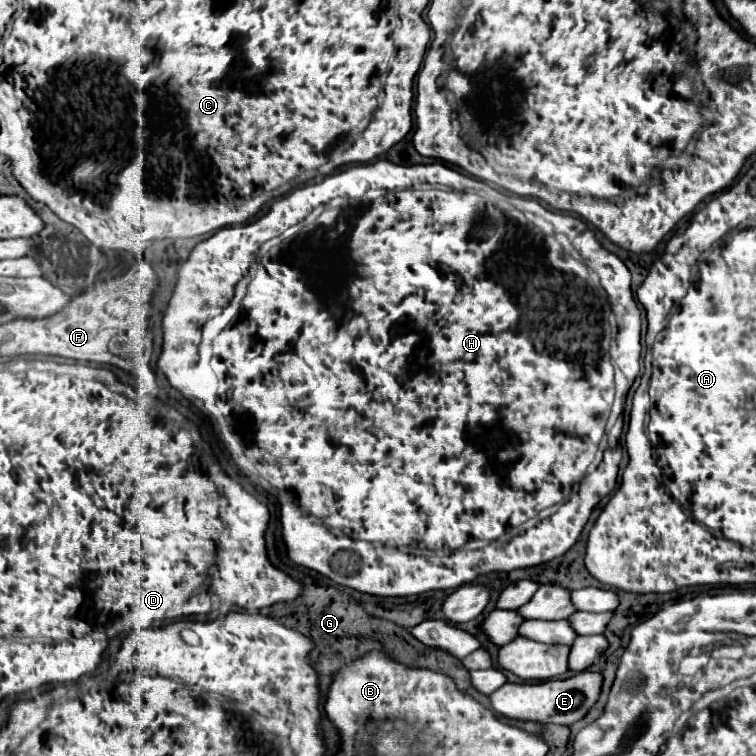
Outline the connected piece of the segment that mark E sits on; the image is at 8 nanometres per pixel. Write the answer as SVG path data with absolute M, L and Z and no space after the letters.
M577 673L569 679L551 679L543 683L505 683L501 689L497 689L489 701L493 709L507 717L517 721L535 721L535 723L553 723L553 725L573 725L575 721L583 719L585 713L597 703L599 691L601 691L601 673Z

